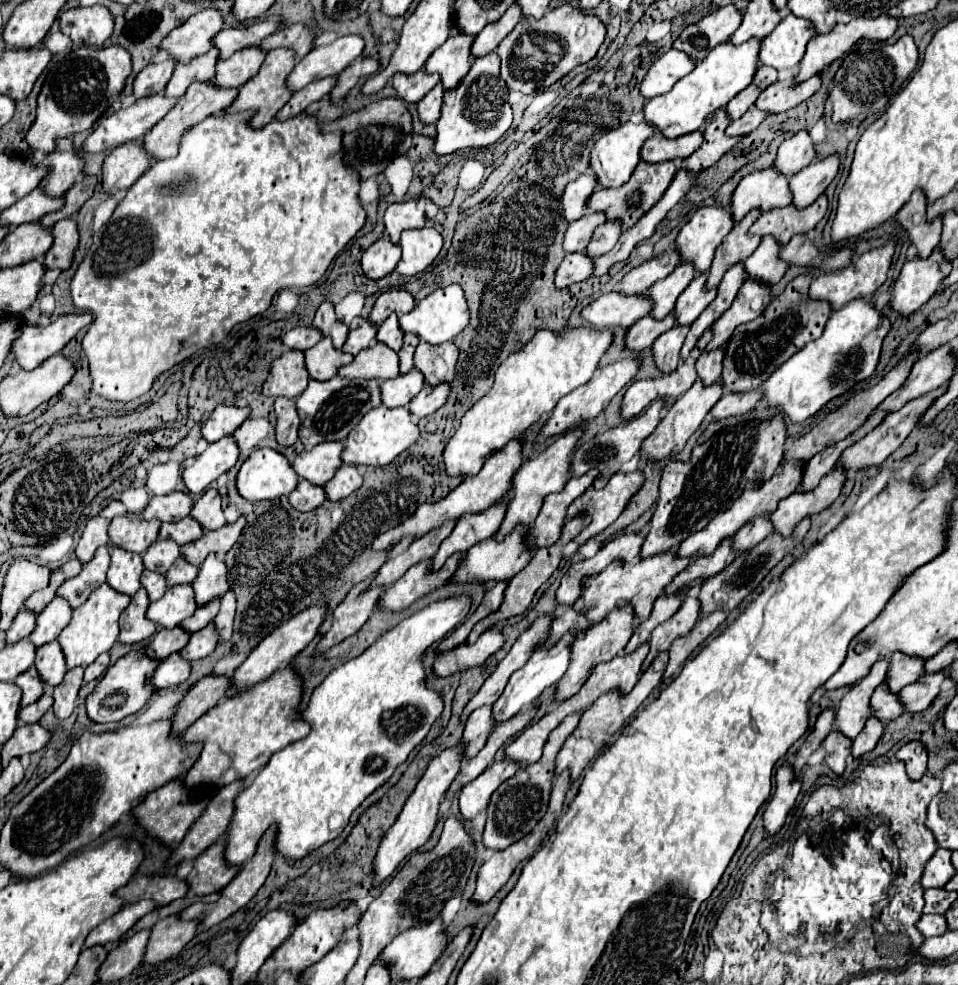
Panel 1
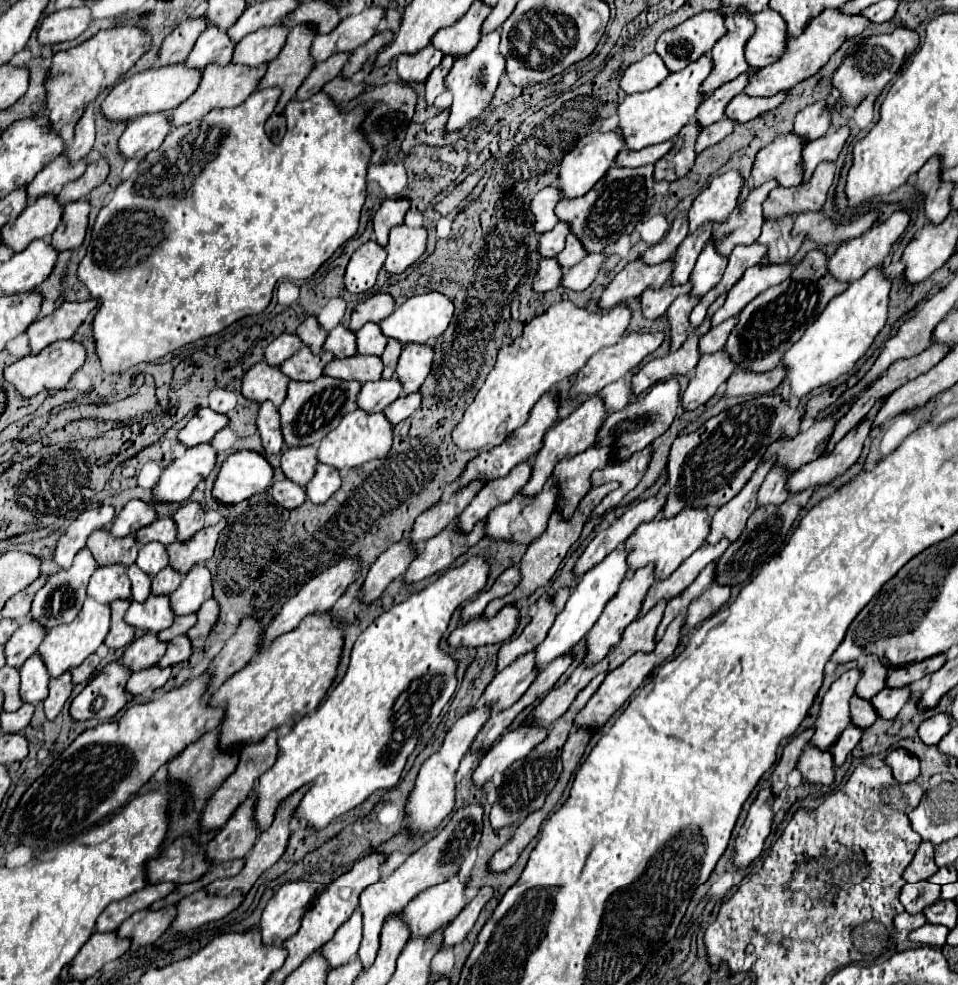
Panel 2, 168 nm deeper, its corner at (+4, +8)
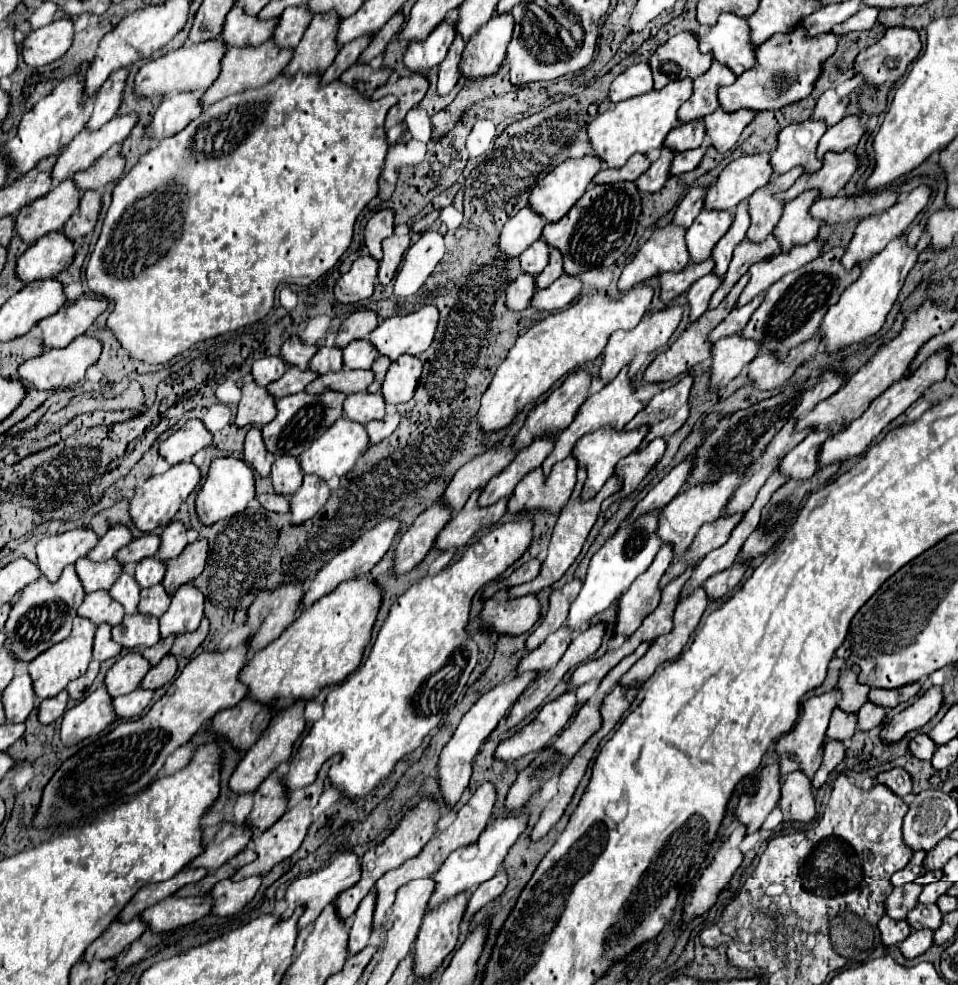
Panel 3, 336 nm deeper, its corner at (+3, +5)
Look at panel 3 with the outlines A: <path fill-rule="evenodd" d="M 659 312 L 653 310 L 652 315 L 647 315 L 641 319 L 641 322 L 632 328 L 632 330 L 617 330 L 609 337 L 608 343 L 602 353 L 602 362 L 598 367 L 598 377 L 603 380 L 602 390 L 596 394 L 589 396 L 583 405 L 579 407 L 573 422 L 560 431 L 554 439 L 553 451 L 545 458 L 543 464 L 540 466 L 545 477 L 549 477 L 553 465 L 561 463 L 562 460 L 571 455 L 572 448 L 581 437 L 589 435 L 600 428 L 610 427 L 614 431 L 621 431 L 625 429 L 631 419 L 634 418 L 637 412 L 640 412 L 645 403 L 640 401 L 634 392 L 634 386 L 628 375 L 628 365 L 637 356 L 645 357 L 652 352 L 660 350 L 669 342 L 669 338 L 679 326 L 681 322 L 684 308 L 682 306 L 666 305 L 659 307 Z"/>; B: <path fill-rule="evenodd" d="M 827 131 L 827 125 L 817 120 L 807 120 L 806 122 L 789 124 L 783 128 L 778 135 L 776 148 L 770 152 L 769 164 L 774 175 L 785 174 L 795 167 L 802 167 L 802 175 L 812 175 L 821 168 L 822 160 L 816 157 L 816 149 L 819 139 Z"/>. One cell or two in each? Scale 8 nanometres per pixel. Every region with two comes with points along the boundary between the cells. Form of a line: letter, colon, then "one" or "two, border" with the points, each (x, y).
A: two, border (627, 367), (625, 366), (611, 381), (605, 384)
B: one

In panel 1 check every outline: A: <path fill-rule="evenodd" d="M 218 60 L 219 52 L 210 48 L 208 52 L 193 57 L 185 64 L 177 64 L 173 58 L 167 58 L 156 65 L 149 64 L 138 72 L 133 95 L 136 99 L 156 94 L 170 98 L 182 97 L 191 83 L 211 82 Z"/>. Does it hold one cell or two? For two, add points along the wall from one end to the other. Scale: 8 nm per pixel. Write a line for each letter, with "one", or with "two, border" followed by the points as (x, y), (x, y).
A: two, border (177, 64), (162, 90), (163, 93)

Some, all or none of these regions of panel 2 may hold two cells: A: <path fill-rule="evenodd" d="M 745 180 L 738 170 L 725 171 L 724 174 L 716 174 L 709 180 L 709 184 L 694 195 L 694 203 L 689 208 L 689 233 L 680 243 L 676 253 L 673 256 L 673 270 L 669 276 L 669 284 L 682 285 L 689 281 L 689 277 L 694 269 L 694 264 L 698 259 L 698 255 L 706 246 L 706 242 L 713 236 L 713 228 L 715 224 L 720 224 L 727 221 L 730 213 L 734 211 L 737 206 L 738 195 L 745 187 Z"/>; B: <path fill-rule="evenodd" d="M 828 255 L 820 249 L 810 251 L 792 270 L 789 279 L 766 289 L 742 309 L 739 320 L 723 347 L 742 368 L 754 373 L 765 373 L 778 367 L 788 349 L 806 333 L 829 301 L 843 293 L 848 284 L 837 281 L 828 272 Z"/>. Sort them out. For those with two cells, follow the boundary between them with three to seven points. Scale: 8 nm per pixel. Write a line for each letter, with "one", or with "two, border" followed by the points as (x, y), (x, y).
A: two, border (714, 224), (710, 222), (703, 223), (689, 232)
B: one

